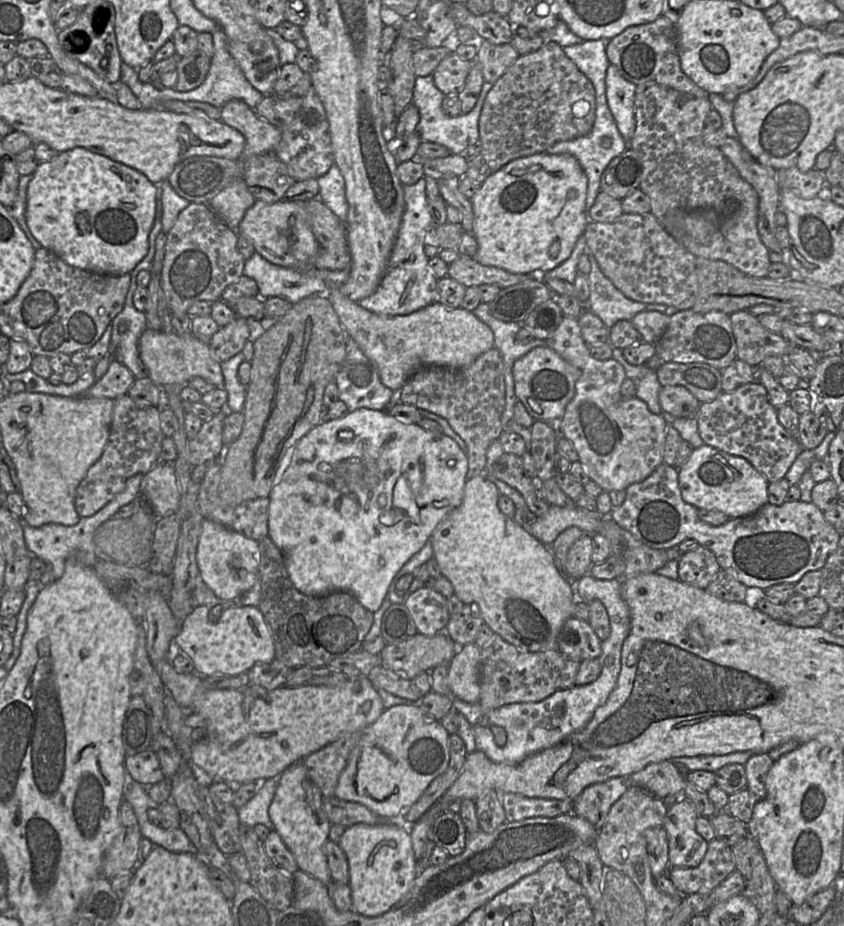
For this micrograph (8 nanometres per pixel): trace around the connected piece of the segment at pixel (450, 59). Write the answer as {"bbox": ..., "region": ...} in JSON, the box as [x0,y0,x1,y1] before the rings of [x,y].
{"bbox":[433,54,473,95],"region":[[[456,54],[446,56],[433,72],[435,86],[445,95],[458,95],[464,88],[473,62]]]}

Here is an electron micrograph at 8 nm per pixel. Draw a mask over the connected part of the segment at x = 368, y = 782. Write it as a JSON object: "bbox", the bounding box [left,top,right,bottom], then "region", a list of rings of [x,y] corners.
{"bbox":[335,702,449,820],"region":[[[419,702],[414,706],[397,705],[386,709],[382,714],[373,722],[368,728],[363,731],[362,737],[355,748],[351,751],[348,762],[344,770],[339,776],[338,784],[335,789],[335,797],[350,801],[357,802],[364,805],[382,820],[400,820],[401,816],[406,809],[411,807],[424,793],[429,784],[439,775],[445,772],[449,764],[449,733],[443,725],[436,720],[429,720],[419,706]]]}

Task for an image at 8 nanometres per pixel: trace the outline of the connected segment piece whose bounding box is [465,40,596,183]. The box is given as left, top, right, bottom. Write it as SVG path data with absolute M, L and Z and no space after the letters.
M547 40L537 51L519 56L488 92L479 118L482 149L477 156L468 158L465 176L483 183L487 177L515 159L544 153L557 142L588 135L595 118L596 93L592 82L566 56L563 47Z

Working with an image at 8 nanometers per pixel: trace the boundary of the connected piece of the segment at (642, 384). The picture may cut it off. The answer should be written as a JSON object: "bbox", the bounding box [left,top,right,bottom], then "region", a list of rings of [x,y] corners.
{"bbox":[612,348,663,415],"region":[[[613,348],[612,358],[623,366],[626,377],[634,382],[635,397],[645,402],[653,414],[662,415],[663,411],[659,402],[661,385],[656,371],[644,364],[635,366],[628,363],[623,357],[623,349],[620,348]]]}

